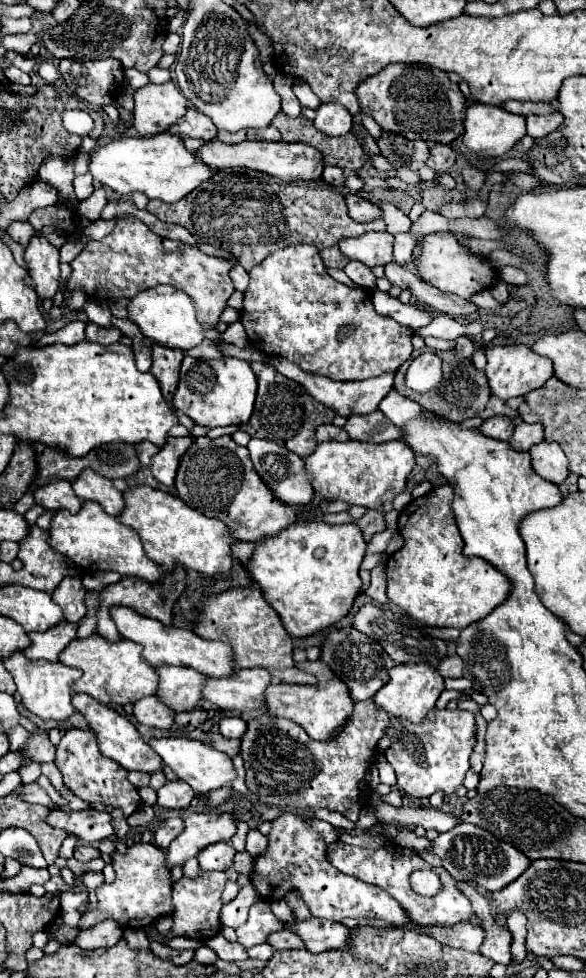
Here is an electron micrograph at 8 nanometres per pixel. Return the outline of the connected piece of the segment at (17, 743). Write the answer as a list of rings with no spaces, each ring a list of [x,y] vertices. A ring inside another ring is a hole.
[[[16,726],[16,728],[12,728],[12,730],[8,732],[10,750],[12,750],[12,752],[16,752],[16,750],[24,748],[24,744],[28,742],[28,738],[30,738],[30,732],[28,732],[26,728],[22,728],[22,726]]]

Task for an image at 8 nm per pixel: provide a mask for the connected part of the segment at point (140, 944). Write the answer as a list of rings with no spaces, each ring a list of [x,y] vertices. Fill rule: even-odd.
[[[128,928],[124,932],[124,940],[128,944],[128,948],[134,948],[134,950],[142,950],[142,948],[148,948],[150,946],[150,940],[146,938],[144,930],[134,930],[134,928]]]

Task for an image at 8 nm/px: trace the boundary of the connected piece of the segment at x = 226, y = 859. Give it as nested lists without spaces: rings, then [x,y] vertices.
[[[218,842],[218,844],[210,844],[206,846],[206,850],[202,850],[202,854],[198,854],[198,862],[202,870],[226,870],[232,866],[232,858],[234,858],[236,850],[232,848],[232,844],[228,842]]]

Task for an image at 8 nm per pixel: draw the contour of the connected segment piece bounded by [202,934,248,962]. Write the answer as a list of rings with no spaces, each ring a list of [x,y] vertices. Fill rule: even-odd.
[[[216,934],[214,938],[208,938],[202,944],[208,946],[208,948],[212,948],[218,954],[218,958],[222,958],[222,960],[242,962],[242,960],[248,958],[247,951],[242,946],[238,946],[238,942],[228,942],[222,934]]]

